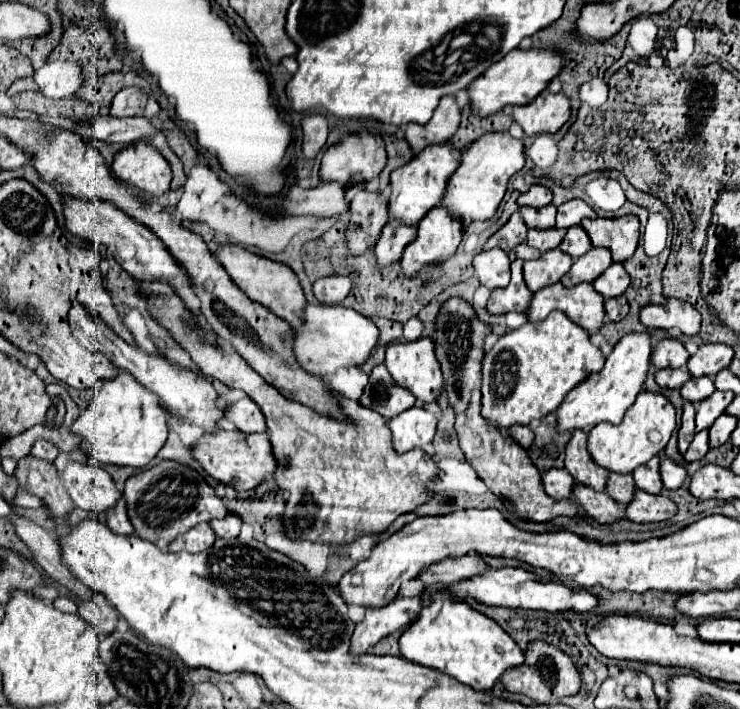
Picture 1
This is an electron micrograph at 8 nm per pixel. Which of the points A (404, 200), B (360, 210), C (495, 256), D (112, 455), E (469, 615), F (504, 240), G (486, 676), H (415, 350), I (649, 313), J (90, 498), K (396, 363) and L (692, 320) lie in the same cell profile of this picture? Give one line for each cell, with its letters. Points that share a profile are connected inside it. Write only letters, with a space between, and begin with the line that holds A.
A
B
C
D
E G
F
H K
I L
J

